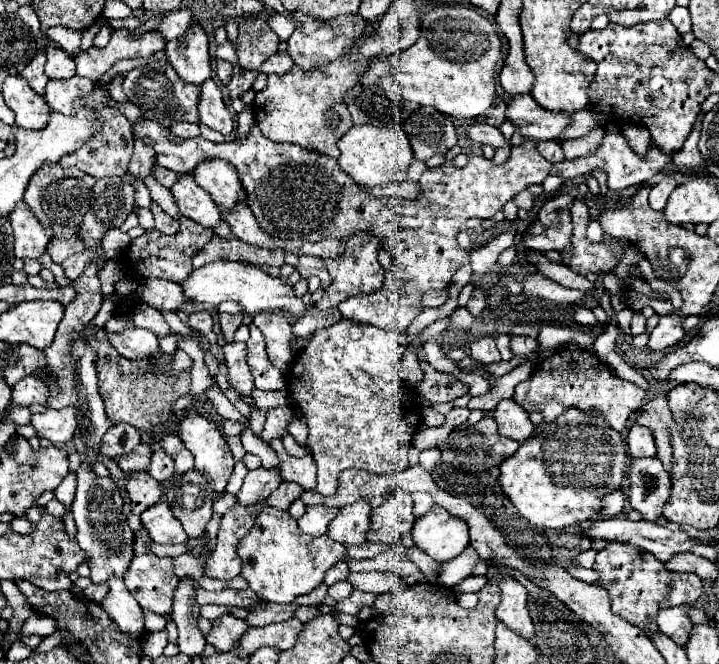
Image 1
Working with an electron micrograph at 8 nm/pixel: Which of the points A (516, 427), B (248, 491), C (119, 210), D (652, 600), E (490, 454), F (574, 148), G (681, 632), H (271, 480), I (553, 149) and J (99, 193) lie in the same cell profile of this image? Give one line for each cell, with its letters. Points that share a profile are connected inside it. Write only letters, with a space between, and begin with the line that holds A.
A
B H
C J
D
E
F
G
I

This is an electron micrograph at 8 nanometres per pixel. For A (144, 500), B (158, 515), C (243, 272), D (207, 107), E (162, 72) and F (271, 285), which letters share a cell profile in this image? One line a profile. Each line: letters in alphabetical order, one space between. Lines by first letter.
A
B
C F
D
E

